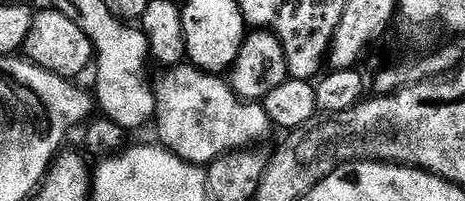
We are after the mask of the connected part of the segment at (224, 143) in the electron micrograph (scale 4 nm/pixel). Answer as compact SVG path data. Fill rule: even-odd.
M174 66L163 72L166 73L159 78L158 85L153 85L152 88L152 113L154 112L154 120L158 123L157 143L185 160L187 165L207 166L206 164L212 163L217 156L229 157L267 139L266 131L271 131L272 125L261 103L247 102L239 98L228 84L226 89L224 81L217 80L214 74L194 66Z

